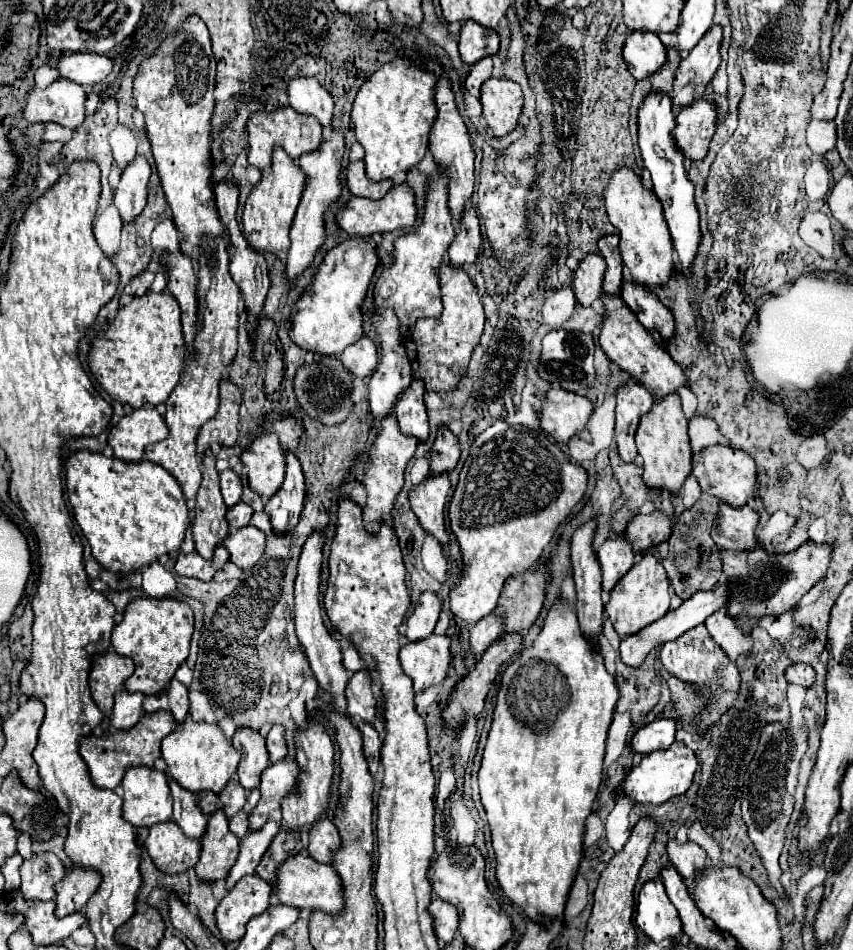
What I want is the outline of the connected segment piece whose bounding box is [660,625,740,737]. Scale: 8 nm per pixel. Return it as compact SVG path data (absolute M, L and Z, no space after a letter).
M698 625L696 629L686 631L678 639L666 641L660 649L660 663L670 675L688 683L698 695L708 693L708 701L706 701L704 709L696 715L696 725L694 725L696 733L700 737L704 737L706 731L734 705L734 701L738 697L740 675L738 675L738 669L736 669L734 661L730 661L726 657L722 647L710 637L708 629L704 625Z

